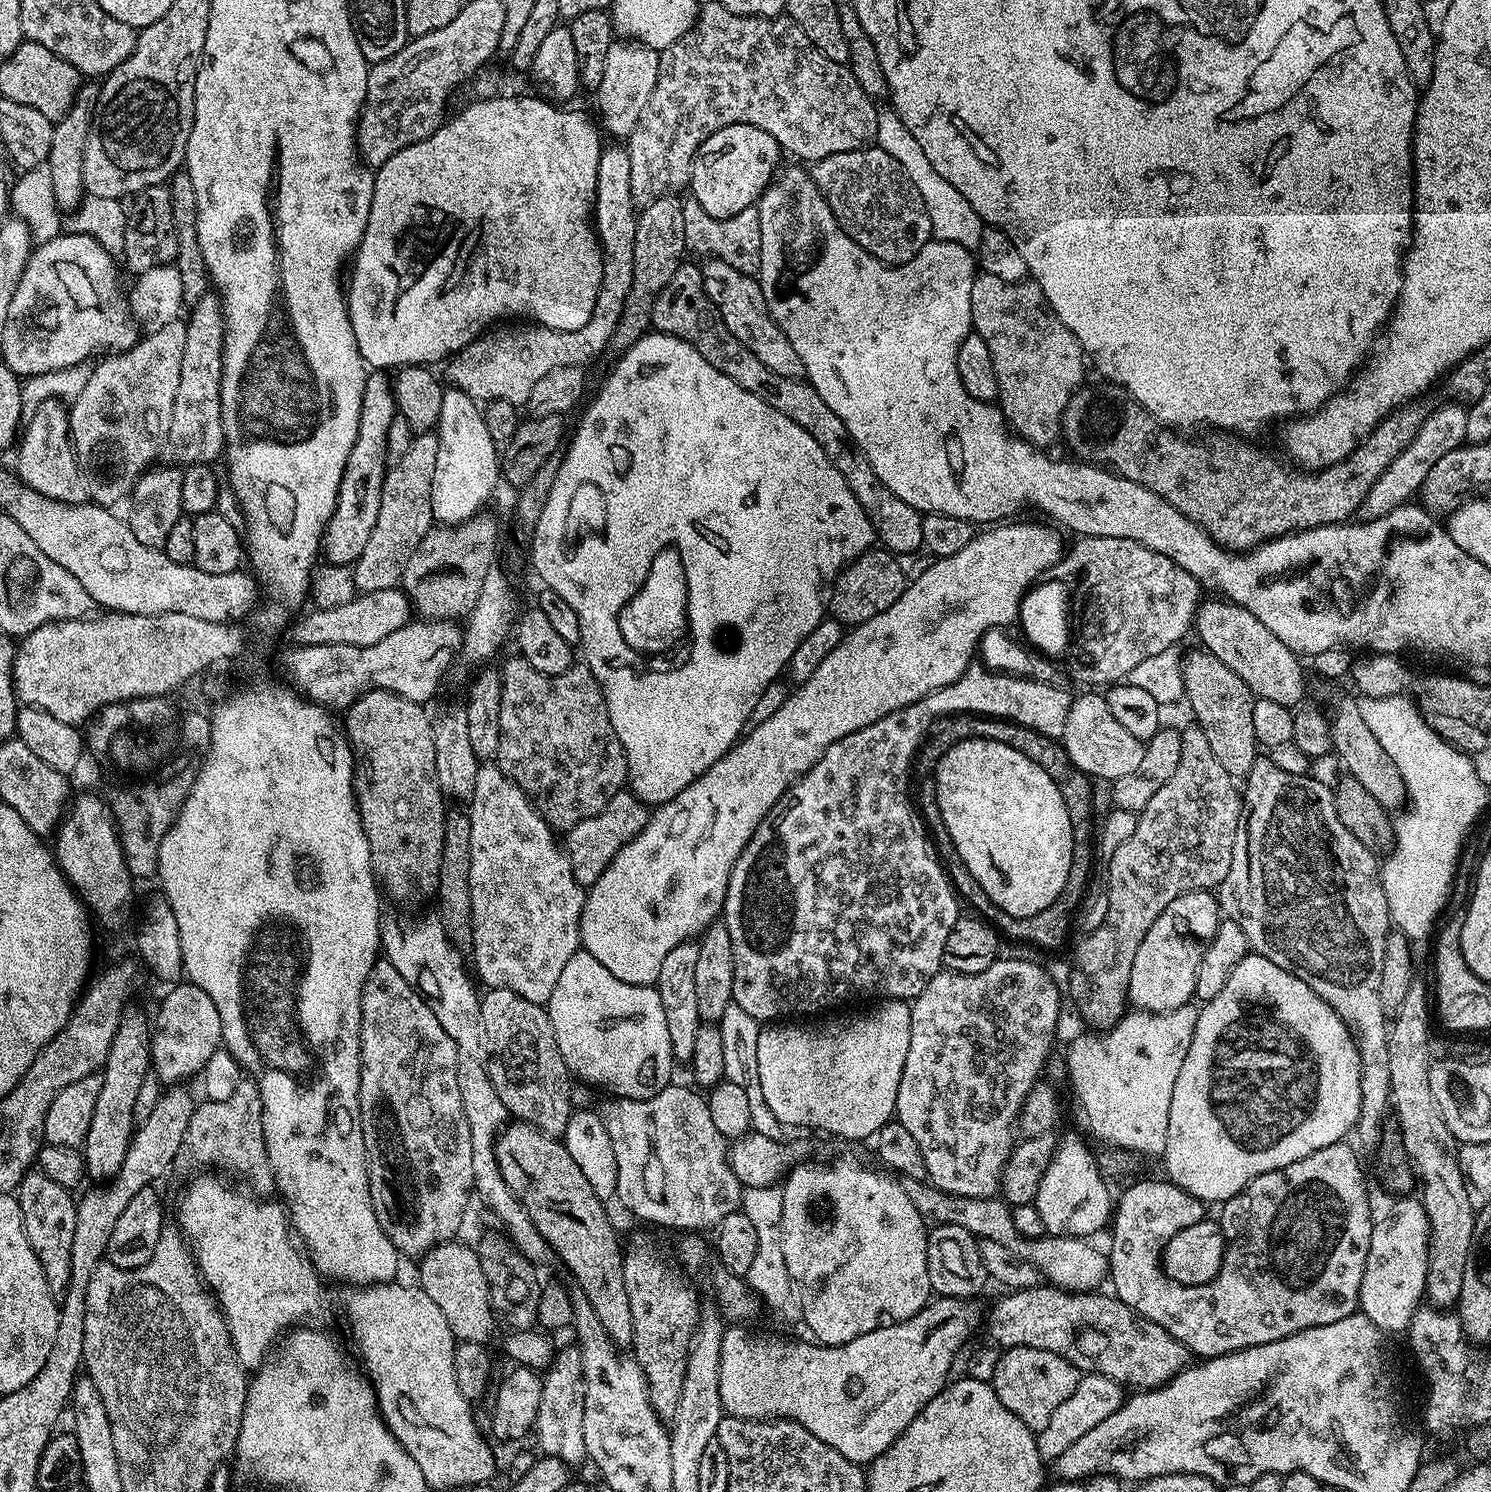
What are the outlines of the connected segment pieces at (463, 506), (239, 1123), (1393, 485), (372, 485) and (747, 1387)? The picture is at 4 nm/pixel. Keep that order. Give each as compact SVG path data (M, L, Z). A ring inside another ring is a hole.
M451 386L444 388L442 410L434 429L438 438L438 458L430 486L432 518L437 525L465 524L471 516L481 515L484 503L492 496L496 480L501 479L498 443L486 430L484 409L470 394Z
M242 1078L234 1094L226 1101L205 1099L197 1103L190 1126L186 1126L186 1138L180 1147L180 1156L188 1164L225 1164L230 1171L248 1180L256 1180L254 1192L257 1197L267 1197L268 1188L269 1192L275 1189L276 1179L272 1177L262 1130L262 1098L251 1078Z
M1441 403L1436 411L1430 414L1430 418L1426 418L1422 430L1414 434L1414 442L1410 442L1410 446L1406 446L1406 450L1402 450L1402 454L1398 454L1398 458L1394 458L1390 466L1386 466L1386 474L1382 474L1382 478L1378 478L1374 486L1370 486L1370 492L1366 494L1357 512L1357 519L1361 523L1374 521L1375 518L1384 517L1390 511L1400 508L1415 492L1417 495L1423 489L1426 474L1430 474L1430 470L1434 470L1434 466L1446 454L1450 454L1450 450L1465 443L1467 421L1468 408L1463 403Z
M384 370L369 371L364 377L362 408L358 418L358 438L354 438L350 458L346 458L336 506L322 537L322 552L331 565L353 565L370 540L370 533L378 520L384 476L390 467L386 434L390 432L390 422L396 419L398 419L396 399L392 393L389 373Z
M949 1296L932 1298L925 1304L924 1309L908 1320L885 1323L850 1342L831 1346L817 1346L815 1343L812 1343L813 1345L796 1345L791 1344L788 1340L779 1340L776 1336L759 1336L758 1333L751 1332L748 1326L725 1327L722 1334L720 1361L718 1362L718 1394L722 1400L722 1406L727 1415L737 1416L743 1420L796 1420L802 1426L806 1426L806 1430L810 1430L810 1434L814 1434L814 1438L822 1438L822 1442L826 1442L826 1446L834 1446L834 1450L838 1450L838 1454L842 1454L842 1458L850 1458L850 1462L867 1466L900 1437L906 1430L906 1426L910 1426L910 1422L914 1422L914 1418L928 1405L930 1398L934 1398L944 1389L944 1385L949 1379L948 1371L951 1370L956 1355L963 1350L964 1343L975 1334L976 1327L979 1324L981 1327L982 1321L985 1319L986 1312L983 1307L980 1309L980 1302L976 1298L971 1300L959 1300Z

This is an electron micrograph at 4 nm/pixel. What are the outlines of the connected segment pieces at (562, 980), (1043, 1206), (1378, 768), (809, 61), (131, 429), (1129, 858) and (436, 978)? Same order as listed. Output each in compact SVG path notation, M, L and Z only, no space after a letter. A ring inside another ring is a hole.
M581 950L573 954L570 962L566 962L562 975L558 977L558 986L554 986L554 994L550 994L546 1011L550 1018L550 1026L554 1026L554 1038L558 1042L562 1062L566 1062L569 1073L577 1081L580 1079L582 1083L593 1084L594 1087L601 1088L604 1092L613 1092L611 1094L613 1097L622 1100L645 1100L646 1098L654 1098L654 1094L658 1094L662 1089L667 1088L673 1079L672 1067L674 1067L674 1061L672 1059L672 1047L670 1046L670 1030L666 1030L666 1010L662 1010L662 1002L656 987L622 982L622 978L614 978L614 974L610 974L610 970L606 970L606 966L602 966L602 962L598 962L598 958L594 958L594 954Z
M1068 1136L1057 1143L1050 1166L1046 1166L1046 1174L1042 1174L1034 1201L1047 1235L1092 1238L1095 1232L1109 1227L1114 1216L1114 1196L1108 1193L1103 1175L1101 1165L1092 1157L1082 1137Z
M1344 696L1333 706L1332 712L1330 708L1330 723L1332 752L1348 767L1345 768L1347 775L1358 778L1358 782L1362 782L1366 789L1366 794L1370 794L1370 798L1374 798L1374 802L1378 802L1382 807L1389 810L1403 809L1408 798L1404 779L1398 766L1394 766L1390 754L1382 750L1378 738L1370 734L1370 726L1366 726L1363 707L1359 703L1355 704L1350 697Z
M718 2L701 3L700 12L696 15L692 29L686 34L682 34L682 38L678 38L678 42L674 42L660 52L658 82L654 82L654 94L650 94L650 102L646 102L646 110L642 110L642 118L638 118L634 130L626 137L626 147L630 154L632 203L643 206L680 190L676 188L687 189L692 178L692 160L696 156L698 146L702 146L702 142L706 142L706 138L710 138L710 134L731 124L756 124L758 130L766 130L766 134L770 134L770 138L777 140L787 155L789 152L790 155L797 156L800 160L808 160L807 162L815 162L830 154L842 154L871 145L876 138L876 113L878 111L877 105L872 104L875 104L873 97L868 96L866 90L862 90L862 86L858 86L858 78L854 78L848 65L826 58L826 54L818 51L810 42L810 38L806 38L804 31L797 28L795 24L784 22L784 25L779 28L776 22L763 16L739 16L726 10L726 6L722 6Z
M183 319L171 320L166 322L166 326L162 326L162 330L154 330L147 333L143 338L137 339L133 348L128 348L124 352L116 352L108 354L100 365L92 368L90 378L86 382L86 386L82 386L82 394L78 394L76 400L71 401L68 421L70 422L70 436L72 438L72 449L76 455L76 461L80 467L80 473L84 475L84 481L88 487L89 497L95 503L105 506L116 506L120 499L127 497L131 493L132 487L136 481L140 479L150 468L153 463L152 459L161 455L161 449L167 442L167 435L170 434L171 420L175 418L175 399L178 397L179 379L181 377L182 354L185 353L187 326Z
M1199 726L1184 728L1182 738L1182 758L1178 758L1177 768L1171 769L1172 777L1161 783L1160 788L1146 802L1146 806L1138 813L1136 829L1114 854L1108 863L1108 897L1110 910L1106 910L1106 918L1098 930L1087 933L1084 940L1076 948L1076 957L1071 957L1072 976L1068 980L1067 991L1072 991L1072 1000L1080 1011L1082 1019L1092 1030L1107 1030L1115 1026L1129 1011L1130 970L1134 966L1134 954L1138 954L1138 946L1142 946L1142 938L1146 938L1146 930L1158 922L1158 914L1187 892L1215 889L1224 881L1230 870L1232 851L1236 841L1236 832L1240 829L1240 810L1242 792L1237 781L1222 767L1222 762L1214 758L1214 750L1210 750L1210 742L1206 742L1206 734Z
M385 915L380 921L380 947L383 959L389 960L410 982L410 986L430 1006L438 1026L450 1034L456 1047L458 1066L458 1091L462 1094L462 1110L466 1110L466 1122L470 1126L470 1150L472 1151L472 1186L475 1195L504 1223L503 1231L516 1249L537 1266L543 1266L553 1259L552 1247L538 1234L534 1222L526 1210L510 1194L510 1186L502 1178L496 1161L496 1138L509 1123L510 1113L502 1106L498 1090L490 1082L490 1074L484 1054L484 1035L480 1017L480 996L473 977L464 969L461 949L452 945L446 930L442 930L439 915L416 916L413 920L399 920ZM472 980L473 984L472 985ZM476 987L476 988L475 988Z

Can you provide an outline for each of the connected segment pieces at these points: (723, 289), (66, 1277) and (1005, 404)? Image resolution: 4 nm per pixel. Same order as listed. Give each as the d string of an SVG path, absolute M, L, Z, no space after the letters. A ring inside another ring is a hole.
M711 258L703 261L700 273L704 293L718 310L722 322L726 322L726 330L730 330L730 334L734 334L734 338L738 338L738 342L742 342L742 346L746 346L746 350L750 350L750 354L754 354L754 358L762 362L762 366L774 370L774 374L782 374L795 380L805 379L802 358L798 358L794 346L790 346L790 338L786 338L784 331L774 322L760 289L759 279L747 276L742 270L734 270L730 262Z
M30 1170L21 1178L20 1185L14 1190L14 1195L20 1201L22 1210L22 1226L26 1230L26 1238L42 1264L42 1274L46 1274L46 1282L52 1291L52 1297L61 1301L70 1282L70 1246L74 1242L74 1222L76 1221L76 1200L73 1193L67 1188L58 1186L58 1182L46 1178L39 1170Z
M980 274L972 282L972 289L970 290L970 306L968 307L972 312L972 326L975 335L982 338L982 342L986 342L986 347L990 350L990 358L994 366L994 374L998 374L998 390L1000 391L998 397L998 407L1004 413L1004 419L1008 421L1009 429L1019 439L1027 440L1029 444L1035 446L1037 449L1044 450L1052 444L1055 440L1059 441L1062 436L1062 429L1060 423L1064 417L1066 406L1070 402L1070 398L1081 391L1084 380L1084 364L1086 368L1086 357L1084 355L1084 348L1078 342L1078 338L1074 338L1074 334L1070 334L1070 330L1066 330L1066 326L1057 318L1052 312L1052 308L1048 305L1048 299L1044 296L1044 292L1031 279L1025 278L1018 282L1002 282L1002 278L994 278L994 274Z

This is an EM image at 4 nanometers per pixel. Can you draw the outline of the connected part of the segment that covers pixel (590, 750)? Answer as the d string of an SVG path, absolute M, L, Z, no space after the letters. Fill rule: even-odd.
M523 658L508 660L499 669L501 678L501 746L495 756L513 782L518 785L539 812L540 817L557 833L566 834L578 822L594 818L618 794L628 779L628 763L622 742L614 734L610 714L598 678L583 662L573 663L562 674L547 676Z

